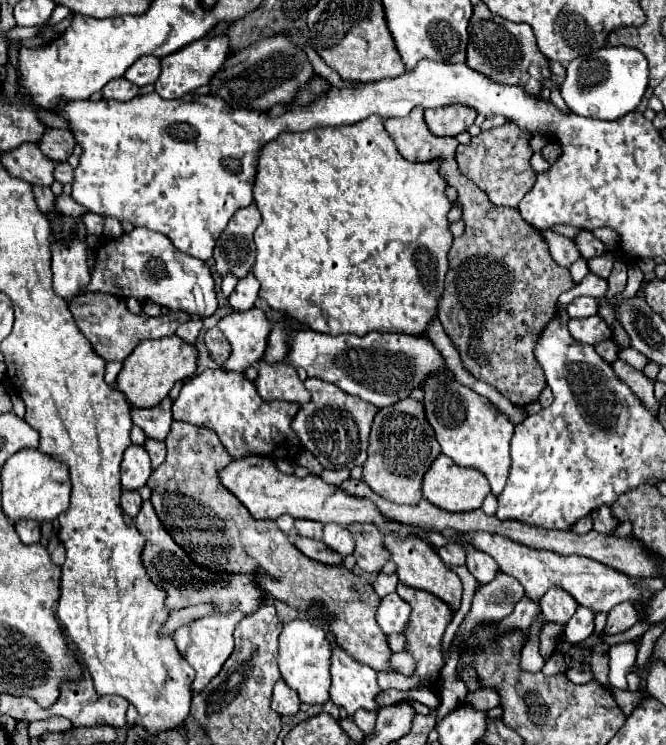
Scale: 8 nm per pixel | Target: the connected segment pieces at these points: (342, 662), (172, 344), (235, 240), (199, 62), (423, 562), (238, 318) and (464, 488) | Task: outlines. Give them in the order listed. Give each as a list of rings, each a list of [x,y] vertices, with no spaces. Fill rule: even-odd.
[[[333,639],[331,641],[333,657],[331,657],[331,699],[333,703],[345,707],[349,717],[357,709],[377,709],[375,705],[375,695],[381,691],[377,687],[377,671],[363,665],[355,663],[351,655],[345,655],[339,647],[339,643]]]
[[[177,335],[153,339],[153,341],[143,341],[123,361],[123,367],[117,375],[113,389],[123,393],[127,397],[129,405],[133,405],[137,409],[157,407],[161,403],[161,399],[169,395],[169,391],[173,389],[173,385],[177,381],[183,381],[195,373],[195,367],[197,367],[195,359],[197,359],[195,345],[187,345]]]
[[[255,205],[243,207],[231,217],[213,251],[215,269],[221,277],[233,275],[237,279],[245,279],[251,273],[255,265],[253,231],[259,227],[259,223],[261,213]]]
[[[215,35],[215,37],[205,37],[199,41],[193,41],[191,45],[179,49],[177,53],[171,53],[169,57],[161,59],[161,75],[155,83],[155,91],[163,99],[179,99],[187,95],[189,91],[209,85],[211,77],[223,67],[225,59],[231,55],[231,45],[227,43],[227,35]]]
[[[385,535],[383,545],[387,547],[387,551],[389,551],[389,555],[391,555],[391,561],[397,565],[395,575],[399,577],[399,581],[401,581],[403,585],[429,591],[429,593],[437,595],[439,599],[443,599],[445,603],[449,603],[451,609],[455,609],[455,611],[459,609],[461,593],[463,593],[461,581],[459,581],[459,577],[439,559],[439,555],[435,553],[435,549],[433,549],[427,541],[423,543],[423,539],[419,539],[419,537],[415,537],[415,535],[409,535],[407,539],[395,539],[395,535]]]
[[[253,307],[245,313],[225,315],[217,327],[231,343],[231,357],[223,365],[227,371],[243,373],[263,357],[271,331],[271,321],[263,309]]]
[[[439,455],[433,467],[423,477],[423,497],[445,511],[471,511],[479,509],[489,493],[489,481],[481,471],[469,467],[457,467],[447,455]]]

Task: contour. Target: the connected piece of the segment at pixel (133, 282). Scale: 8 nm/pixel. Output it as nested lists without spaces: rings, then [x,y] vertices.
[[[135,227],[131,233],[125,233],[121,241],[119,239],[109,241],[99,247],[97,265],[95,265],[95,271],[91,273],[91,283],[87,285],[87,291],[103,291],[117,297],[135,297],[139,301],[153,301],[161,307],[169,307],[173,311],[177,309],[187,311],[199,317],[213,315],[217,309],[217,297],[215,297],[215,283],[213,283],[209,267],[191,255],[189,255],[189,267],[185,267],[183,263],[185,263],[183,253],[179,253],[165,235],[143,229],[143,227]]]

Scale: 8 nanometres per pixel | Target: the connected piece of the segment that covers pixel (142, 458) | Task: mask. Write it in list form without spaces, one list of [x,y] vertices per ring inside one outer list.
[[[139,445],[127,447],[121,461],[121,485],[123,489],[139,489],[151,475],[151,459]]]

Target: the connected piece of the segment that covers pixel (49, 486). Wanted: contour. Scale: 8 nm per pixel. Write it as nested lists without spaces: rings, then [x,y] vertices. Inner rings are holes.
[[[21,449],[1,469],[3,483],[3,513],[11,523],[31,519],[37,523],[53,521],[57,515],[67,511],[71,483],[67,479],[67,467],[39,453],[37,449]]]

